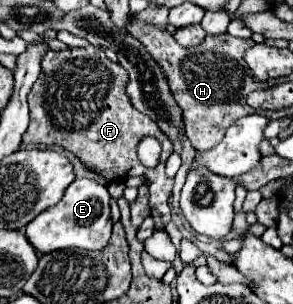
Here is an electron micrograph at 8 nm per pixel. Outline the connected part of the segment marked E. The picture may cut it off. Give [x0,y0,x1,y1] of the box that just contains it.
[25,178,111,252]

